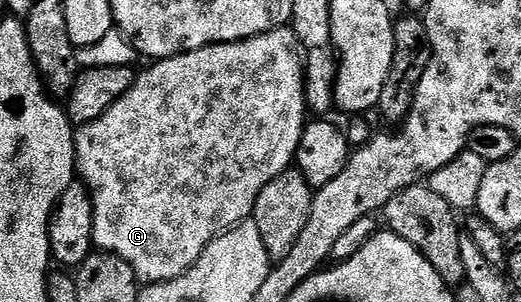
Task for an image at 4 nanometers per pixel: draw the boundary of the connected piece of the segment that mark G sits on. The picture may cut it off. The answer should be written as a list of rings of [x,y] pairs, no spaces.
[[[293,28],[270,29],[243,41],[229,41],[223,45],[200,47],[196,51],[164,57],[153,62],[151,69],[139,72],[124,96],[108,109],[106,114],[92,123],[81,126],[74,134],[76,173],[89,189],[94,199],[94,243],[101,252],[115,253],[136,271],[139,282],[161,285],[188,272],[204,255],[208,243],[212,243],[236,225],[241,225],[253,214],[256,199],[276,175],[291,168],[298,156],[298,144],[308,124],[306,108],[306,62],[302,43]]]

